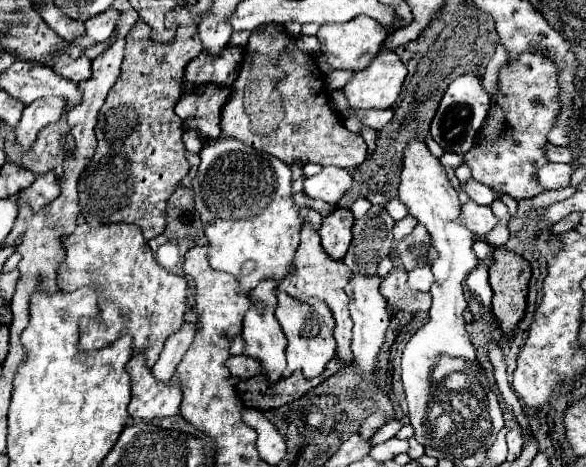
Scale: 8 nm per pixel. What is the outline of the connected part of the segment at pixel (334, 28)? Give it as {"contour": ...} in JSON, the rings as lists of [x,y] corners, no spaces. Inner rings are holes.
{"contour":[[[358,17],[352,19],[348,23],[342,25],[322,25],[318,29],[318,41],[320,41],[320,49],[326,55],[328,63],[334,69],[346,69],[346,71],[362,71],[368,67],[368,63],[376,57],[380,45],[386,39],[386,31],[384,27],[380,27],[378,21],[370,19],[370,17]]]}

